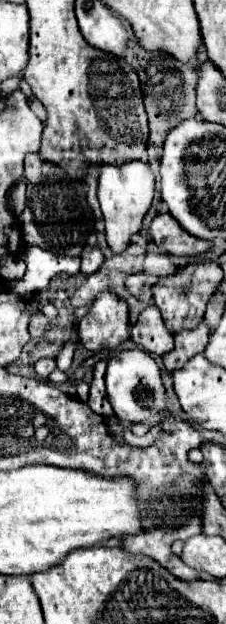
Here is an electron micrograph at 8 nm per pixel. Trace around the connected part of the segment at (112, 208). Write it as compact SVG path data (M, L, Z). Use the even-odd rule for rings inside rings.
M130 161L122 167L116 165L100 165L98 177L98 199L104 213L106 223L106 241L114 253L122 253L128 245L132 235L140 233L142 221L152 207L154 199L154 175L144 161Z

